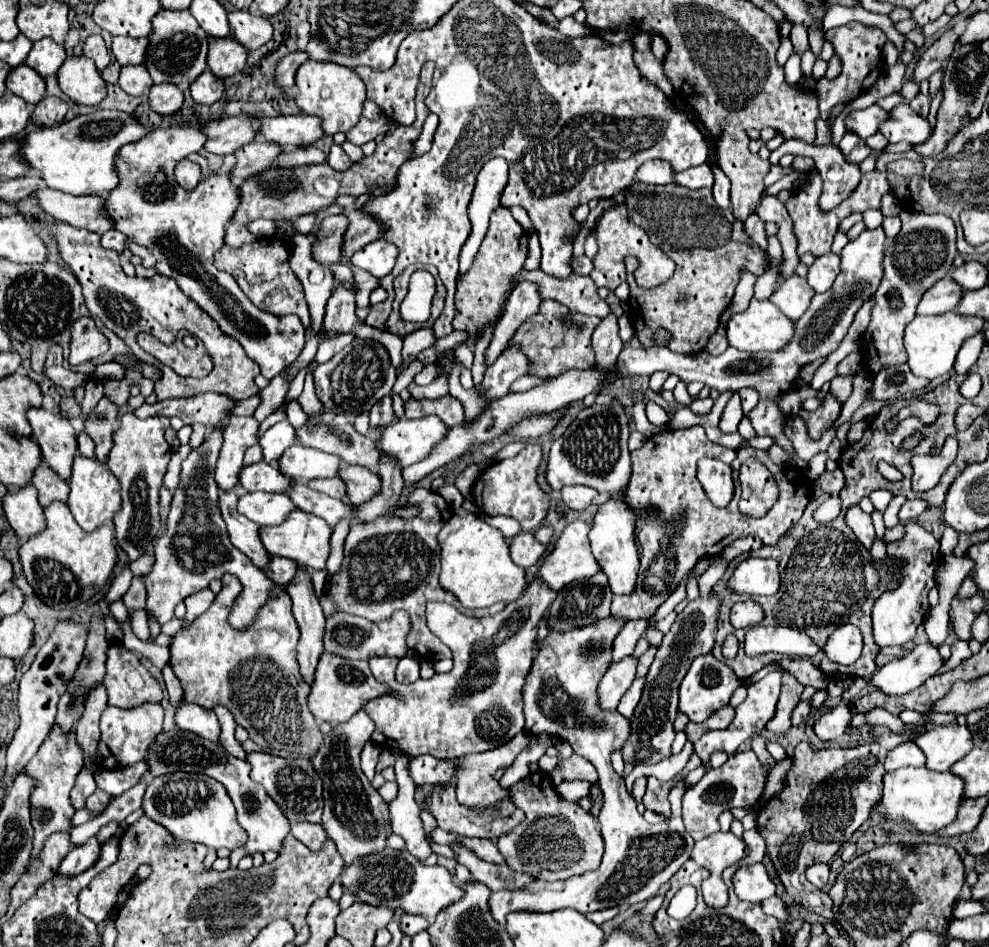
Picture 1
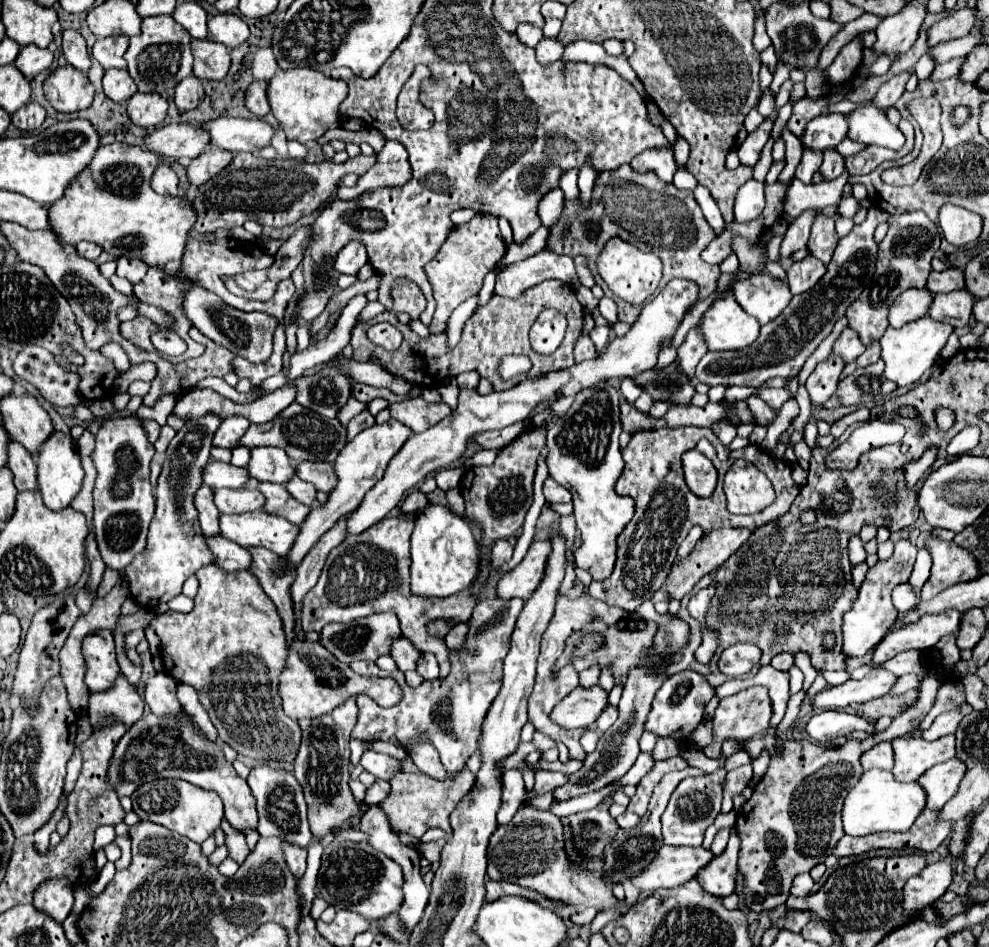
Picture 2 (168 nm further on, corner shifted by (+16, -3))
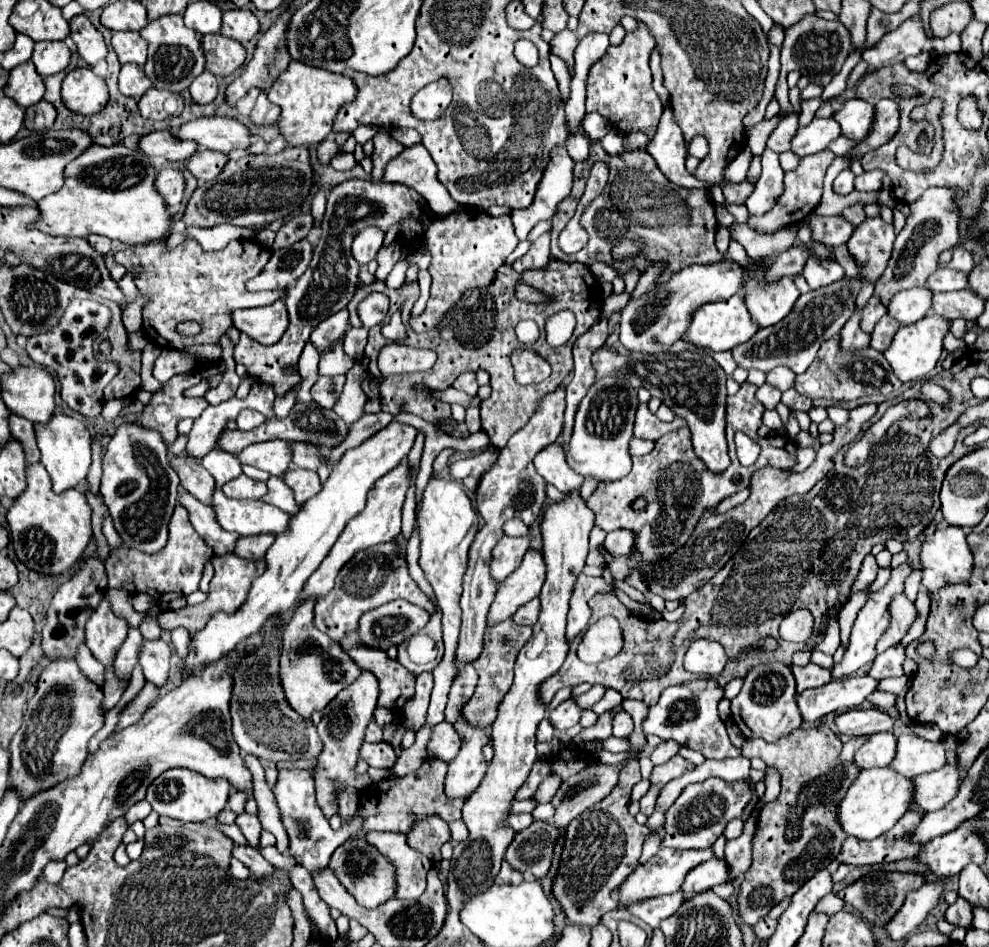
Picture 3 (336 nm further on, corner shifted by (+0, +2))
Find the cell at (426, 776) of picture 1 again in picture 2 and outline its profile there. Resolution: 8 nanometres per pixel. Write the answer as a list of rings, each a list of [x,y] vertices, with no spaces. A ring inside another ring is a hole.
[[[370,748],[362,752],[360,766],[364,770],[368,770],[370,774],[374,774],[376,778],[382,778],[382,780],[392,780],[394,774],[398,774],[402,770],[400,760],[396,760],[392,756],[386,756],[386,754],[378,754]]]

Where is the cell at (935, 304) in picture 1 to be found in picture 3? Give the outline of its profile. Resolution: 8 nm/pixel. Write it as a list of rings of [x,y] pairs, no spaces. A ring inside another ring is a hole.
[[[928,287],[900,291],[892,297],[888,305],[888,315],[894,317],[900,325],[918,323],[932,309],[932,291]]]

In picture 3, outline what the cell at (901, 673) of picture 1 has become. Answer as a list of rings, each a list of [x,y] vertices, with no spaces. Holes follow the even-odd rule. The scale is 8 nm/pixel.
[[[870,675],[844,677],[828,685],[806,689],[796,697],[804,721],[816,721],[834,711],[850,711],[858,707],[870,693],[878,689],[878,679]]]

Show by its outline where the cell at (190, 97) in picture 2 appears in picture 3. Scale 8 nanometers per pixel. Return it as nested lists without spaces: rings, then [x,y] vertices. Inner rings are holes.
[[[204,71],[202,75],[198,75],[192,81],[190,95],[192,95],[192,101],[198,103],[198,105],[212,103],[216,99],[216,95],[218,95],[218,79],[210,71]]]

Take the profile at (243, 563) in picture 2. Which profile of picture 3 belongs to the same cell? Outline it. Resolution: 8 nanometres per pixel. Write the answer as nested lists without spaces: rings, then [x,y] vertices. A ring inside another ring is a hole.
[[[182,491],[180,503],[184,503],[184,507],[188,509],[190,523],[194,525],[196,533],[214,549],[214,555],[234,553],[240,535],[224,531],[220,527],[220,523],[216,521],[216,515],[214,515],[212,507],[200,505],[200,501],[196,501],[196,497],[192,497],[188,491]]]

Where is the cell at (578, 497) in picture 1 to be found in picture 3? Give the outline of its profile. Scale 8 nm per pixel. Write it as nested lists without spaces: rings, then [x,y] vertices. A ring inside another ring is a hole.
[[[558,443],[548,445],[548,449],[542,449],[534,457],[534,465],[536,465],[536,471],[550,485],[554,485],[558,491],[562,491],[562,493],[580,491],[584,479],[568,467],[568,463],[564,459],[564,451],[562,451],[562,447]]]

